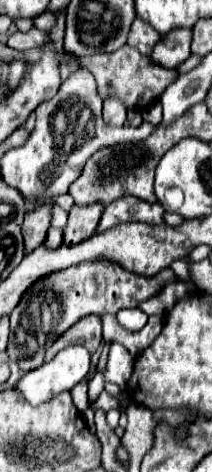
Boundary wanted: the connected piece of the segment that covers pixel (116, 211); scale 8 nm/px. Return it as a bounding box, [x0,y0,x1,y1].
[97,197,165,233]

